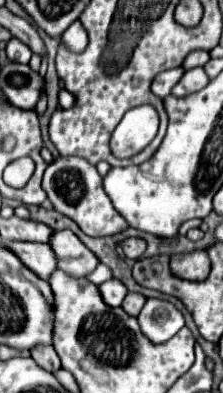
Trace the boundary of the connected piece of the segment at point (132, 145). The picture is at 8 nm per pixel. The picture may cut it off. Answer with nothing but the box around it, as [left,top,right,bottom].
[112,106,158,158]

